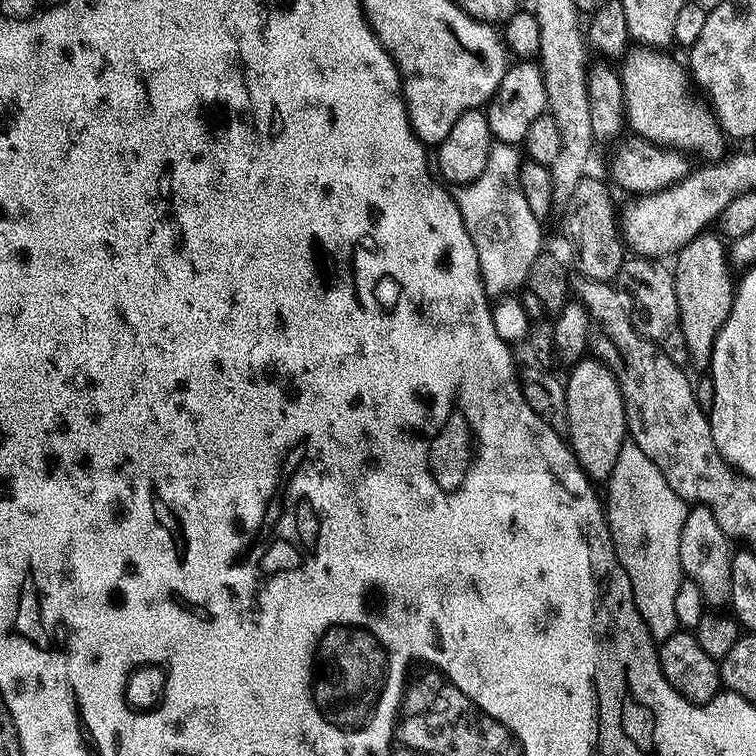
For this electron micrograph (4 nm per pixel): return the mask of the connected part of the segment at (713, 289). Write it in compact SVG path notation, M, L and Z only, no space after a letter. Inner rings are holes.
M708 235L695 236L690 242L686 242L686 246L679 248L674 256L674 261L676 260L674 275L676 278L676 293L678 294L678 314L680 315L678 326L686 338L686 350L691 367L704 369L711 365L714 342L730 314L734 295L734 276L732 280L731 274L733 275L733 273L730 271L730 261L725 241L719 235Z

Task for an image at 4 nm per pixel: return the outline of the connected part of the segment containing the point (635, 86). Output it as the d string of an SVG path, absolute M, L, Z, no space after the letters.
M632 46L624 52L624 65L619 65L618 71L624 91L627 127L632 128L635 135L663 149L674 148L685 154L697 152L700 156L708 156L704 158L723 157L726 136L716 113L703 99L696 100L687 67L668 54L667 51L647 46Z

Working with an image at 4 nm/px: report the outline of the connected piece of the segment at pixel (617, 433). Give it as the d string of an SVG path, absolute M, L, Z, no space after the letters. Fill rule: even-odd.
M585 358L571 365L569 376L566 376L564 389L566 390L566 414L568 415L568 430L566 433L567 443L576 456L576 461L582 466L582 470L593 482L607 481L614 470L614 462L618 462L618 454L626 443L628 436L628 423L624 413L622 402L622 390L609 370L599 358Z

